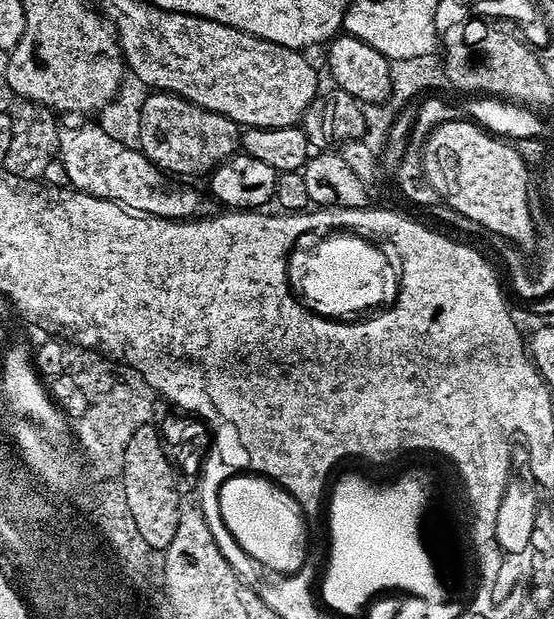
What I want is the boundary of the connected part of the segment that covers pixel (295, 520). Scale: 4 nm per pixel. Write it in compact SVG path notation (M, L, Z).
M239 472L226 478L219 490L219 512L226 530L236 538L236 543L251 560L279 566L281 569L301 569L304 548L309 548L305 540L302 505L283 486L266 478L263 474Z

